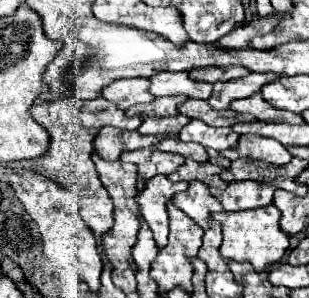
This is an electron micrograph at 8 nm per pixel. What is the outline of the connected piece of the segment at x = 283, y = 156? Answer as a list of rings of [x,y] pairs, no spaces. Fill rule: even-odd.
[[[245,134],[239,138],[239,144],[227,152],[223,152],[229,160],[237,160],[241,156],[245,158],[253,158],[253,160],[263,160],[269,164],[287,164],[291,160],[291,154],[287,152],[287,148],[271,138],[263,138],[263,136],[253,136],[253,134]]]

